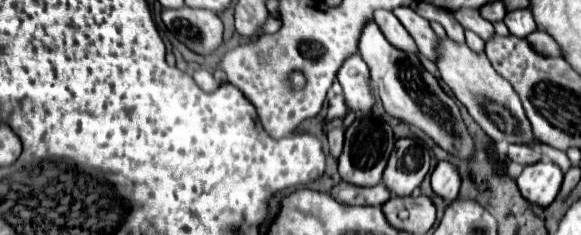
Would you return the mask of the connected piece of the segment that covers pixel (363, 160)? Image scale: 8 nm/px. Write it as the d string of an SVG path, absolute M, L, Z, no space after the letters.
M364 116L356 118L348 128L346 128L346 140L344 140L344 150L340 154L340 164L338 172L344 182L356 184L356 186L376 186L382 180L384 166L388 162L388 156L394 148L394 132L390 124L386 124L380 116Z

